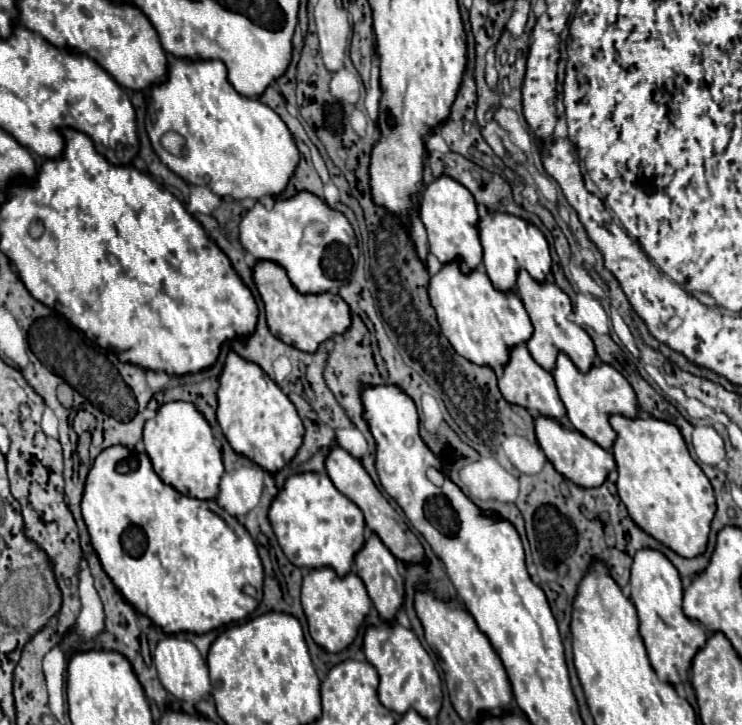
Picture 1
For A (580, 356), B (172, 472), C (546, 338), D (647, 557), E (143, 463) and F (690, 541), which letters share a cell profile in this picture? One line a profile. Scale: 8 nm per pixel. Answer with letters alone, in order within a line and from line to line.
A C
B
D
E
F

